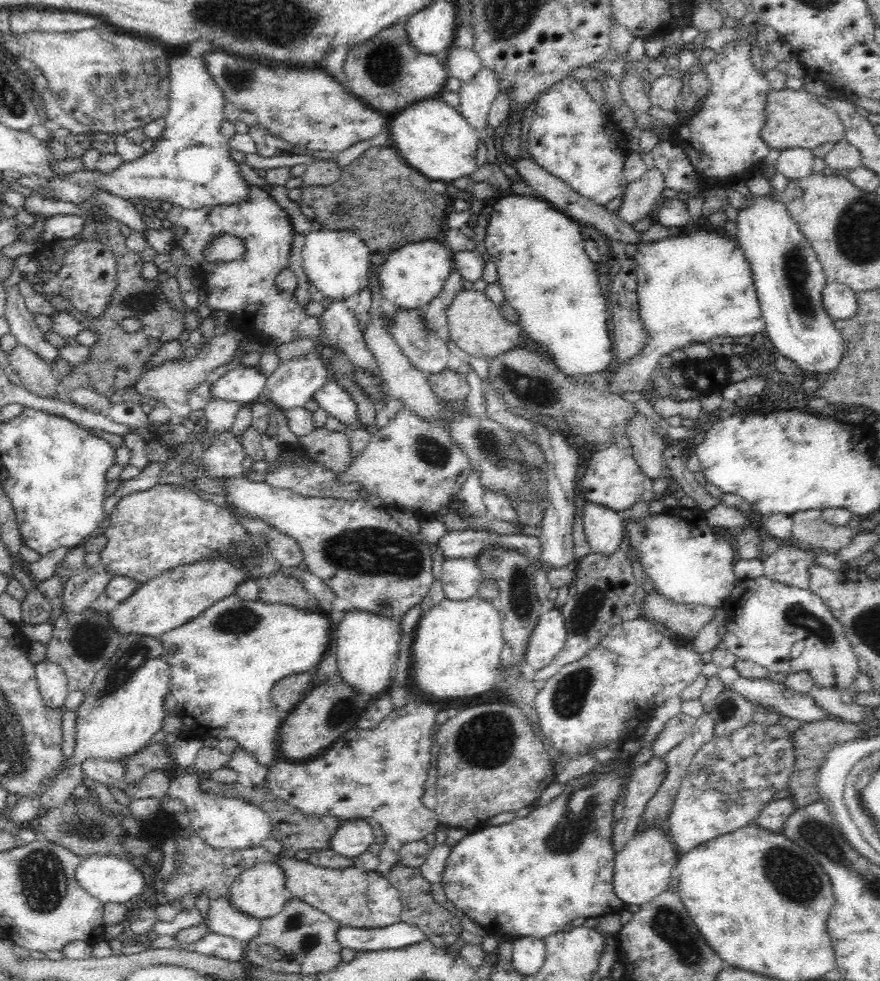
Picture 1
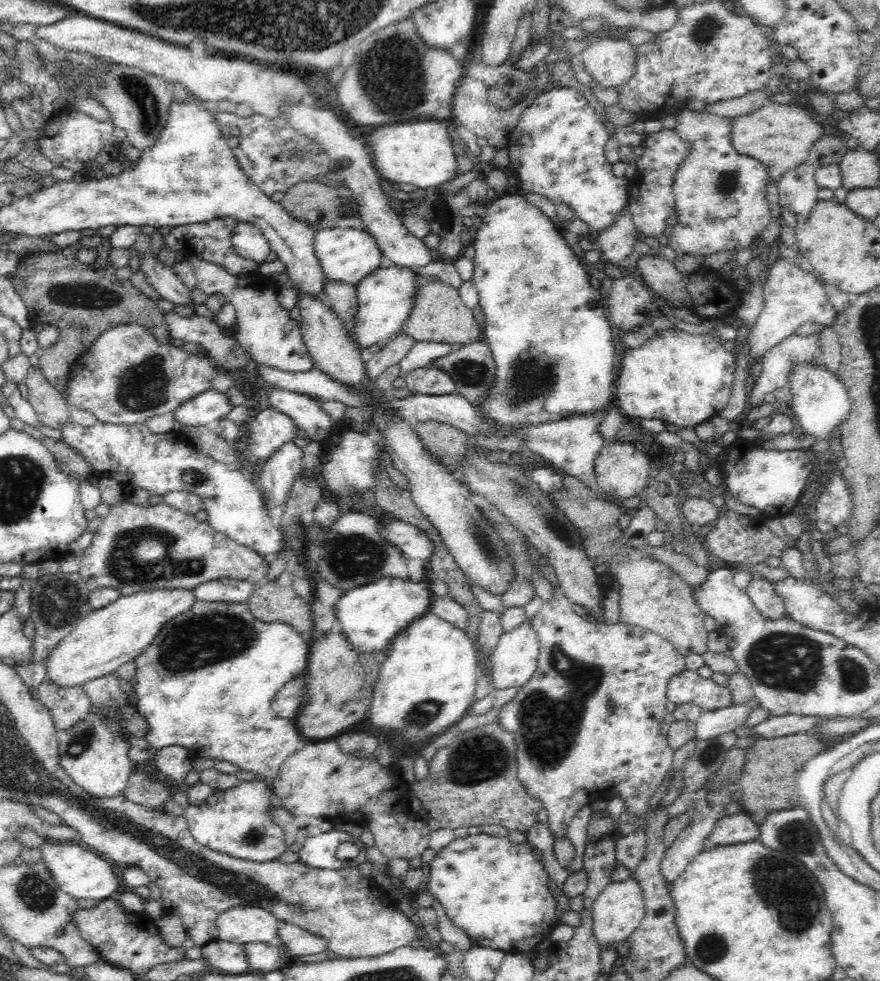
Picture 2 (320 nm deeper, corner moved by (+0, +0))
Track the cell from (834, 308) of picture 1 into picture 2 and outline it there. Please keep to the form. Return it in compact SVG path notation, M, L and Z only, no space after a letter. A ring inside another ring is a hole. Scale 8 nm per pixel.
M782 258L777 260L767 270L768 277L763 284L765 304L756 322L747 329L747 342L750 347L752 362L765 356L767 351L774 349L785 338L794 336L796 329L806 322L818 325L830 325L837 313L832 307L823 283L816 274L810 273L797 265L793 260Z

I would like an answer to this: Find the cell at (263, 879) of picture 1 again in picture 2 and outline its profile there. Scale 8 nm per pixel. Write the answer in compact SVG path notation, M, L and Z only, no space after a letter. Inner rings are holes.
M234 906L230 910L222 911L216 920L217 939L226 942L236 942L244 945L248 942L264 942L270 945L280 945L279 928L280 919L261 906Z

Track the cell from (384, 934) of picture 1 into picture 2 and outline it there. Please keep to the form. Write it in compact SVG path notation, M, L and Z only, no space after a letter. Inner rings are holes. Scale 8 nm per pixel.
M282 920L277 927L279 928L279 939L295 959L299 956L310 956L310 954L318 954L318 952L326 950L327 942L321 936Z

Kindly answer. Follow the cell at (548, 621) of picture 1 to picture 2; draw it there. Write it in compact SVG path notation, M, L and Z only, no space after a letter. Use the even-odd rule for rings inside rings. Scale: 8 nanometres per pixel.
M528 621L503 632L491 654L493 689L525 686L537 669L539 648L537 632Z

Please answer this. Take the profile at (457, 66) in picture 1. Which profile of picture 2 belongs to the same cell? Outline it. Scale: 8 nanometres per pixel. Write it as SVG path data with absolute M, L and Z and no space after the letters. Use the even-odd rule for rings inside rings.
M464 74L458 88L456 88L450 116L455 118L457 124L461 124L466 127L466 129L476 133L478 138L486 138L486 141L488 141L487 145L495 150L509 149L509 138L511 137L512 130L517 126L522 111L529 108L540 94L544 94L544 92L548 92L548 90L554 90L554 88L561 88L560 81L558 83L551 81L551 84L547 85L544 91L538 91L537 89L529 93L529 96L523 102L517 103L514 107L504 110L489 103L487 98L489 87L486 86L486 84L480 80L475 80L468 76L468 74Z

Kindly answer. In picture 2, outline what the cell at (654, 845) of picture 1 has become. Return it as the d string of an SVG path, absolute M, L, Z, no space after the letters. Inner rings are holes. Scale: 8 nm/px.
M626 878L620 882L610 882L593 902L592 918L595 941L599 950L604 948L616 948L616 944L626 942L630 934L638 928L638 924L645 915L645 898L642 887L634 878Z

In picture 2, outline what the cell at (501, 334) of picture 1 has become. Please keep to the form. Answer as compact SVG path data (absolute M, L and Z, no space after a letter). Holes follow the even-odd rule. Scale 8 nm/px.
M433 280L419 281L414 306L397 334L407 334L414 342L444 342L446 344L468 344L483 340L483 329L474 317L472 309L462 302L458 289L444 282Z

